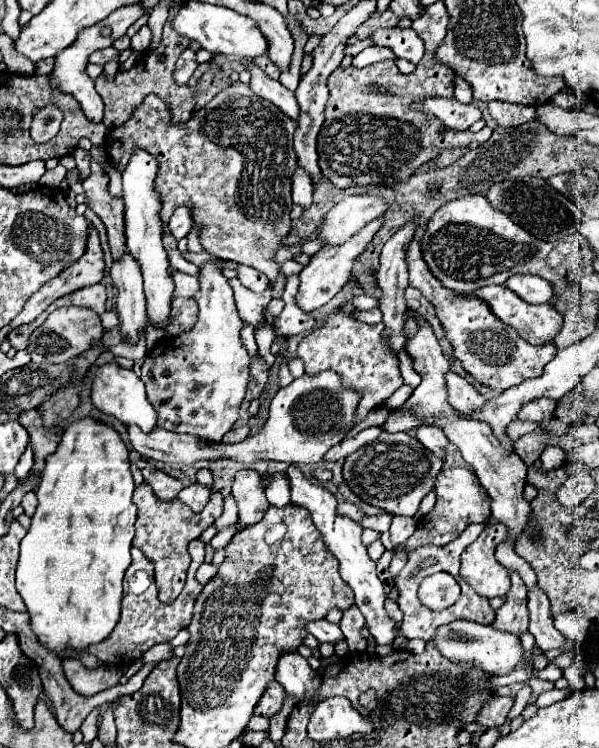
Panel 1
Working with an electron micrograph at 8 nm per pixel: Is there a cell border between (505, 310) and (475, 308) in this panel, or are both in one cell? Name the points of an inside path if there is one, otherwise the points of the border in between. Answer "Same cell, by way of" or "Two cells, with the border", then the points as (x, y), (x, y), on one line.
Two cells, with the border (472, 293), (488, 302), (491, 311), (501, 321), (514, 327), (517, 333), (529, 343), (537, 346), (554, 342)

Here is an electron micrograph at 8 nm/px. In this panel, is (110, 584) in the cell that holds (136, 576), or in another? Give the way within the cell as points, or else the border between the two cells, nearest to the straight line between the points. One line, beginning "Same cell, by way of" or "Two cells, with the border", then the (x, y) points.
Two cells, with the border (105, 639), (112, 635), (113, 629), (120, 621), (121, 601), (124, 593), (123, 581), (125, 573), (132, 563), (130, 552), (132, 546)

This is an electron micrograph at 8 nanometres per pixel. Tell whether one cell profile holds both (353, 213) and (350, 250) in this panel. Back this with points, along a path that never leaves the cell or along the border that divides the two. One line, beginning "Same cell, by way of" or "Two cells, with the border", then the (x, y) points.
Two cells, with the border (324, 246), (330, 247), (343, 244), (346, 240), (350, 239), (351, 235), (365, 227), (367, 223), (384, 216)

